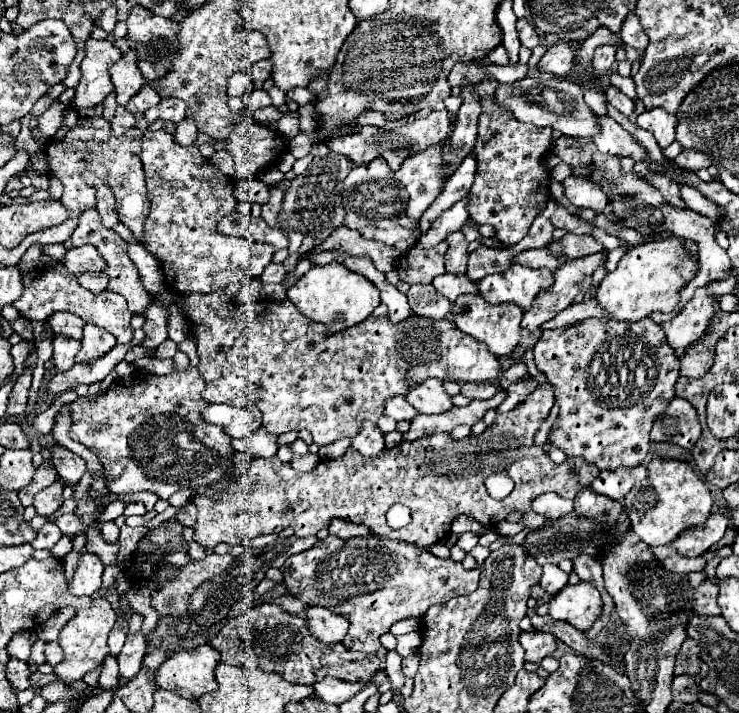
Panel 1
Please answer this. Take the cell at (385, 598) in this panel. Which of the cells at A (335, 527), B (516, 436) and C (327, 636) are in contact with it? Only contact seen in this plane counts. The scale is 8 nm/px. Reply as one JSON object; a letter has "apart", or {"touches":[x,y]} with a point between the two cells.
{"A":{"touches":[348,538]},"B":{"touches":[399,540]},"C":{"touches":[337,614]}}

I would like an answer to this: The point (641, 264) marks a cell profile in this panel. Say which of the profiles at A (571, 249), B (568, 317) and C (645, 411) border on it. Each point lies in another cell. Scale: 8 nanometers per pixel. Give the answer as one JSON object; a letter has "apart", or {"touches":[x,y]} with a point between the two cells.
{"A":"apart","B":{"touches":[601,307]},"C":{"touches":[637,320]}}

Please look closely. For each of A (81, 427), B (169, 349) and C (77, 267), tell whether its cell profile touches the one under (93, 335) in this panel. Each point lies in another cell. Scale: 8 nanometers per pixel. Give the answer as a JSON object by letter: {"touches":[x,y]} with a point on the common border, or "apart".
{"A":"apart","B":"apart","C":"apart"}

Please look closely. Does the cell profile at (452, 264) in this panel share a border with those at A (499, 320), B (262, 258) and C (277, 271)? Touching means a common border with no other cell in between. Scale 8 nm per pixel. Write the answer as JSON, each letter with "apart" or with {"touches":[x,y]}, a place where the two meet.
{"A":"apart","B":"apart","C":"apart"}

